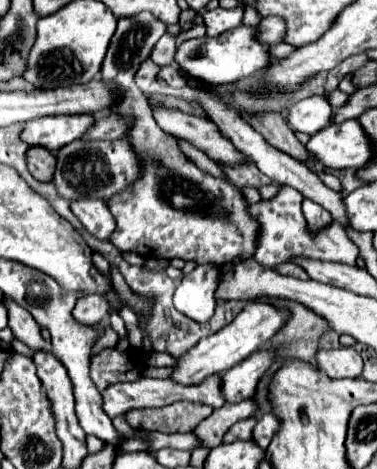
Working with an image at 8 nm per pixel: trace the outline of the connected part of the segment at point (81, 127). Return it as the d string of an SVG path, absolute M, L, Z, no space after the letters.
M65 114L65 116L45 116L25 122L21 130L21 140L27 146L43 146L51 152L79 140L85 130L95 122L89 114Z

